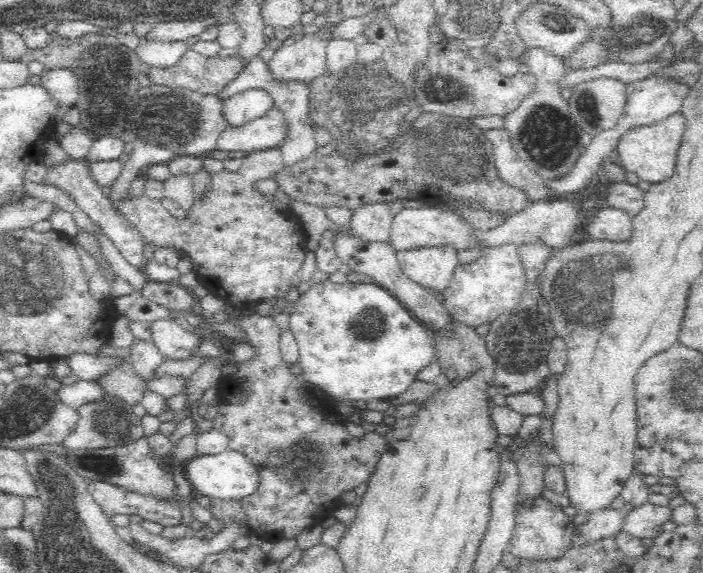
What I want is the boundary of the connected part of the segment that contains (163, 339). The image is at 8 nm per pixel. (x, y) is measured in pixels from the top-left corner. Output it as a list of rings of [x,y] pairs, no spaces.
[[[160,319],[152,323],[155,344],[166,359],[182,361],[200,355],[204,340],[198,333],[187,331],[175,320]]]

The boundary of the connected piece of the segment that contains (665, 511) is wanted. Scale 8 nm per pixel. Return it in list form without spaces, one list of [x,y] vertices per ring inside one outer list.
[[[646,502],[624,519],[623,530],[640,540],[655,539],[664,532],[664,524],[670,520],[673,520],[670,506],[657,506]]]

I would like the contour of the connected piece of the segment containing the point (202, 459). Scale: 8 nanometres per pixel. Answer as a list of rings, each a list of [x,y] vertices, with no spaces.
[[[230,448],[220,454],[194,456],[184,469],[186,478],[196,494],[222,499],[246,499],[258,491],[260,475],[242,452]]]

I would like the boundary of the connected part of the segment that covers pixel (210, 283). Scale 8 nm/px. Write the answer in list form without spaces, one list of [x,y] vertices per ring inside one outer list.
[[[277,148],[250,152],[242,158],[242,166],[236,171],[221,171],[213,176],[213,193],[205,203],[195,203],[186,219],[170,217],[161,201],[154,201],[144,194],[128,198],[119,208],[142,231],[146,243],[153,241],[155,248],[161,245],[173,247],[180,255],[187,255],[193,264],[193,271],[201,278],[205,288],[215,295],[228,299],[232,304],[260,302],[263,298],[278,297],[288,291],[290,280],[298,274],[306,260],[307,238],[305,230],[295,215],[275,209],[263,193],[259,193],[252,183],[254,180],[267,180],[270,174],[284,166],[284,156]]]

